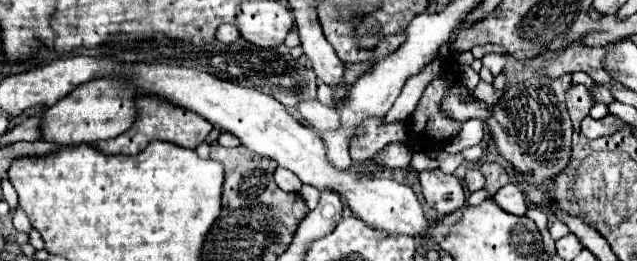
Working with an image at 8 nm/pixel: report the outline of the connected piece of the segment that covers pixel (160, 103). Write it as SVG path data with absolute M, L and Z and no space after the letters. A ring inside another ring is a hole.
M149 95L137 99L139 105L139 117L133 123L131 129L121 133L115 139L99 141L95 147L103 153L123 153L123 155L137 155L145 149L145 145L153 139L171 141L187 149L195 149L199 143L205 141L205 137L211 133L213 125L209 125L207 119L201 119L201 115L193 115L193 111L185 111L183 107L173 107L173 103L165 103L165 99L149 99Z

